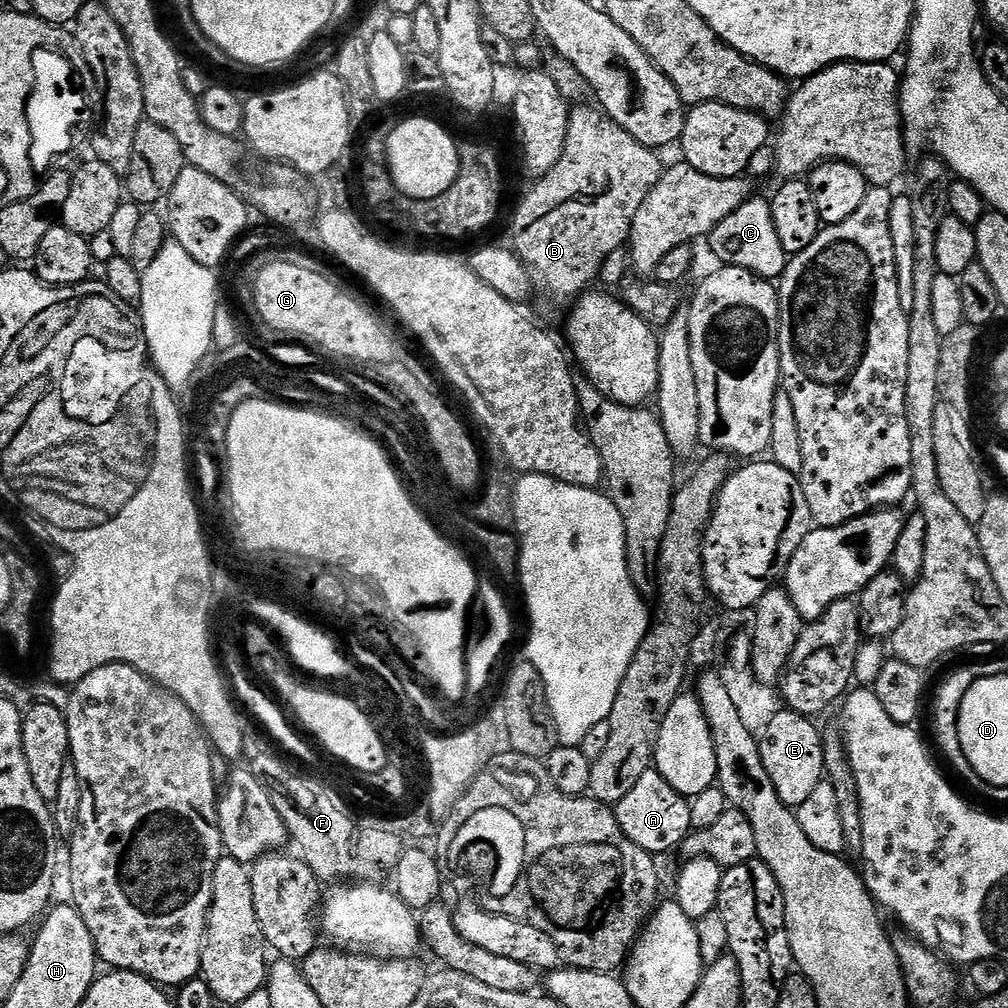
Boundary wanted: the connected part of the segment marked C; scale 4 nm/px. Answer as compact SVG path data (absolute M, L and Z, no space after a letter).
M750 198L730 218L716 224L711 236L707 237L706 244L712 247L714 255L720 259L721 265L730 268L741 268L753 272L763 280L769 282L779 281L788 268L789 252L778 242L778 230L774 226L772 206L767 199L756 200Z

